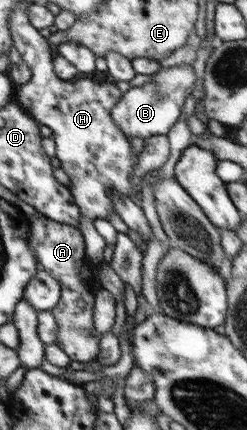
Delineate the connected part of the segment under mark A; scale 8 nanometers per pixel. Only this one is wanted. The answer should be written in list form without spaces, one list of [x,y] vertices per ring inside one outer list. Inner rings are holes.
[[[45,217],[33,218],[30,230],[30,241],[36,259],[61,285],[61,297],[53,310],[53,316],[59,326],[54,345],[57,345],[73,361],[81,363],[94,361],[100,351],[99,343],[102,334],[93,325],[95,294],[79,277],[79,268],[83,264],[91,263],[85,251],[84,235],[79,228],[57,223]]]

